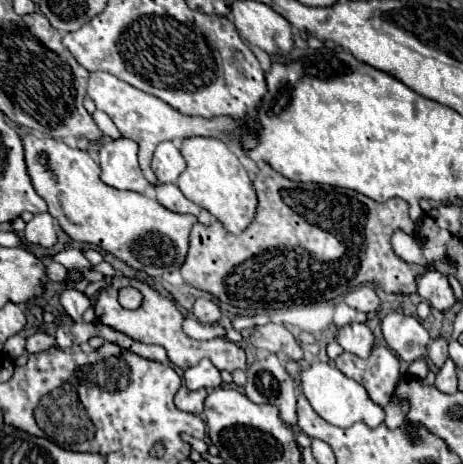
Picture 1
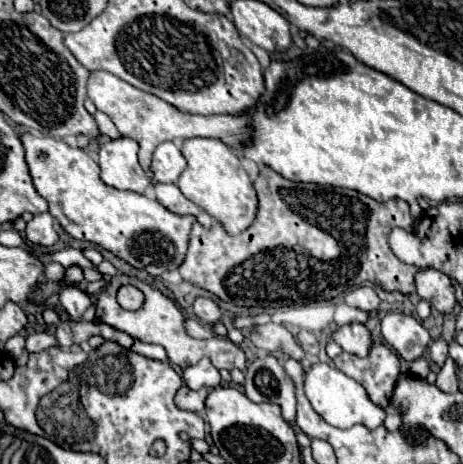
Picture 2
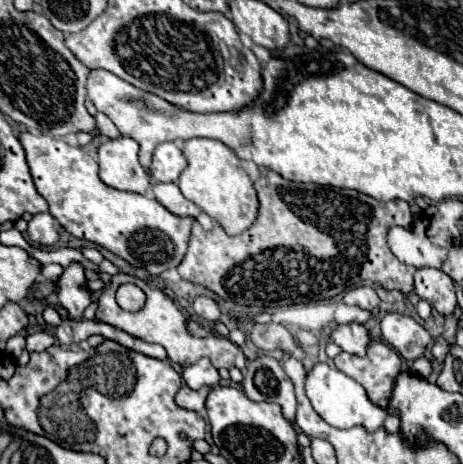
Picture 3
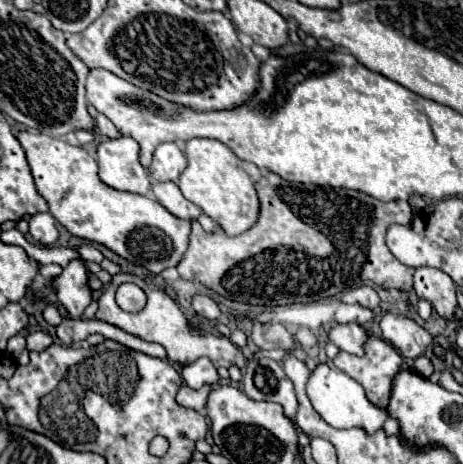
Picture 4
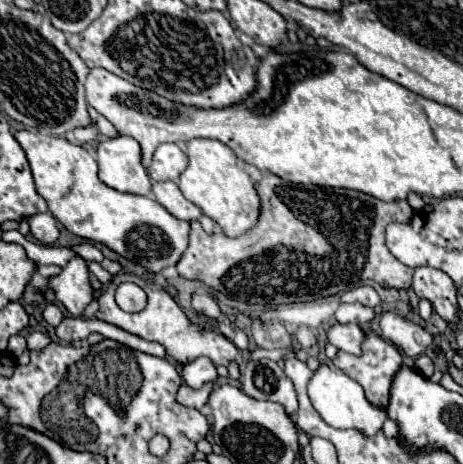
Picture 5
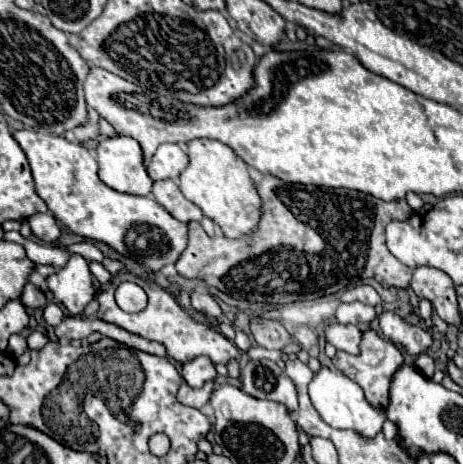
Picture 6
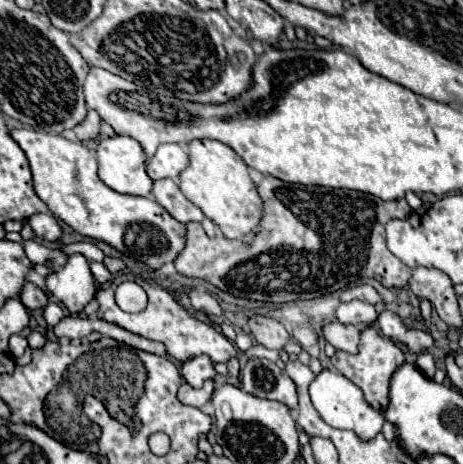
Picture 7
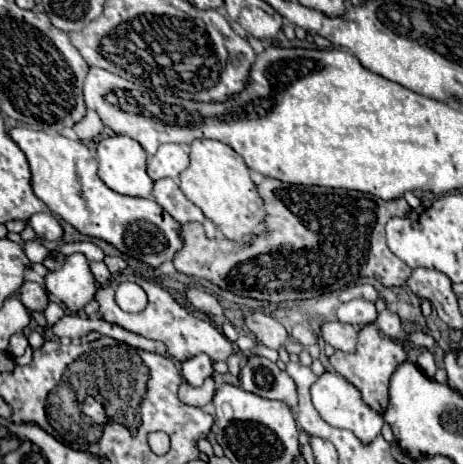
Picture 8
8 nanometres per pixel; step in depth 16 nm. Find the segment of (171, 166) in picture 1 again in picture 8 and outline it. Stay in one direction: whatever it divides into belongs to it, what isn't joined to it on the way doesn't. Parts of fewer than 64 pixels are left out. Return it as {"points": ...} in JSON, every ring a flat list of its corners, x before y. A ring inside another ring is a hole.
{"points":[[162,144,148,160,148,176,152,180,172,178,178,180,180,172,188,166,188,154,180,144]]}

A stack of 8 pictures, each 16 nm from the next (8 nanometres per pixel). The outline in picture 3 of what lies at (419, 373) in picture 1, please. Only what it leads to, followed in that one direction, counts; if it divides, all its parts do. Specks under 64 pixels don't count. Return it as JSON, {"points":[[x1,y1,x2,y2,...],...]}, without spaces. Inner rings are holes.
{"points":[[422,356,422,358,418,358,418,360,410,366,410,372,414,372,414,374,416,374,416,376,420,376,420,378,426,378,426,376,432,372,430,360,426,360,424,356]]}

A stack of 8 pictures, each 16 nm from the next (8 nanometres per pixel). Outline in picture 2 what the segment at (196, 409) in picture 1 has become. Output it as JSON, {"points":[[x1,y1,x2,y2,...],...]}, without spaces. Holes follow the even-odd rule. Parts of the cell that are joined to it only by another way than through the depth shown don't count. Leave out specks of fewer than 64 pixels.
{"points":[[182,386,176,394,176,406,188,412,196,412,202,414,204,412,204,400,208,396,208,388,200,388,200,390,190,390,188,386]]}

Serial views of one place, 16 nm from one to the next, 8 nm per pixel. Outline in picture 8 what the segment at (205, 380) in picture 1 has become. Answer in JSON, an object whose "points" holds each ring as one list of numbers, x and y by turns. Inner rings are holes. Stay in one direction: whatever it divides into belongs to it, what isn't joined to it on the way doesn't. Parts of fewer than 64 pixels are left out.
{"points":[[198,354,186,362,182,362,182,376,190,386,202,386,206,378,214,376,212,360,206,354]]}

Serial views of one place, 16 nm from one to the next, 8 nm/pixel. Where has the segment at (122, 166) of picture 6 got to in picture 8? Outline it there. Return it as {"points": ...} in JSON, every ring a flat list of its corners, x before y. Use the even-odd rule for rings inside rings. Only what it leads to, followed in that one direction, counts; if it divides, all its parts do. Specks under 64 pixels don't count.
{"points":[[130,136,104,138,98,142,96,152,98,152,98,176,108,188,120,194,142,196,142,198,148,198,152,194,154,180,146,174,146,152,134,138]]}

